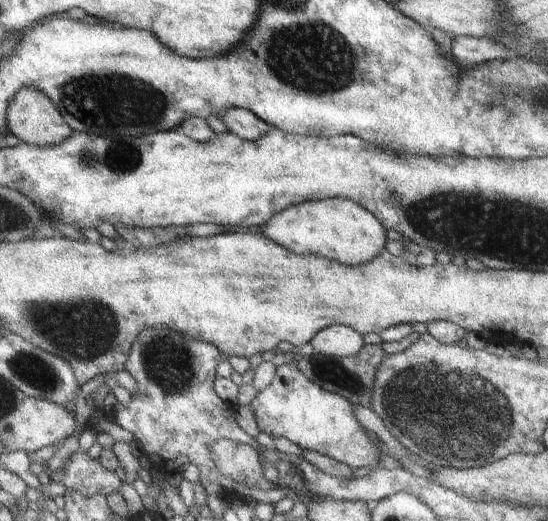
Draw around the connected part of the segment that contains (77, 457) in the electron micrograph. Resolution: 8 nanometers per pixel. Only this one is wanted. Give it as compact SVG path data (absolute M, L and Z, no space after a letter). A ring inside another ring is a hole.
M79 449L68 461L64 461L63 476L60 482L70 490L86 496L108 496L119 492L122 479L115 471L105 469L98 461L92 460L88 451Z

